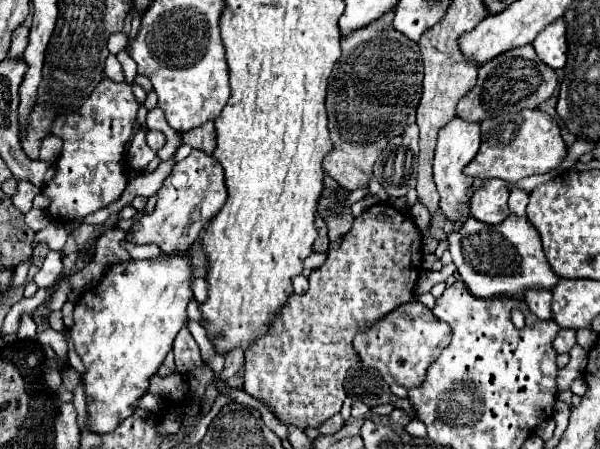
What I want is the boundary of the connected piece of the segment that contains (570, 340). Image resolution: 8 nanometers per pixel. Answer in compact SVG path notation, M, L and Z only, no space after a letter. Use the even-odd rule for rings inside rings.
M561 329L553 339L553 349L557 353L569 353L573 345L575 345L575 331L571 329Z

